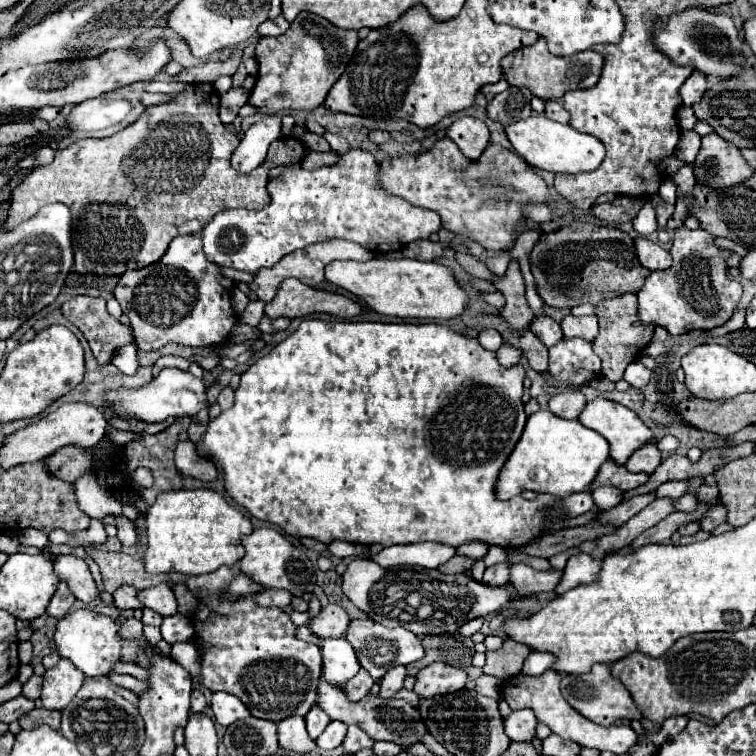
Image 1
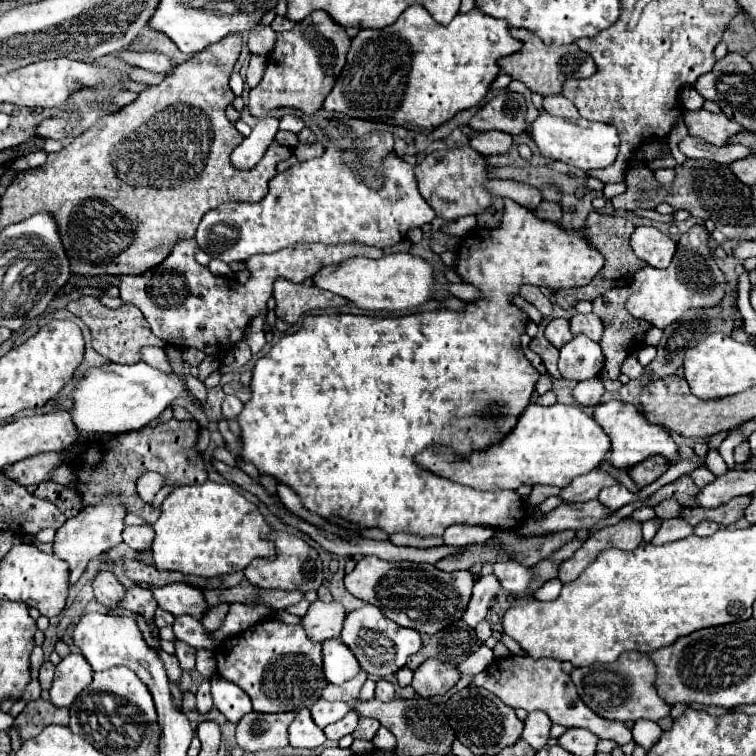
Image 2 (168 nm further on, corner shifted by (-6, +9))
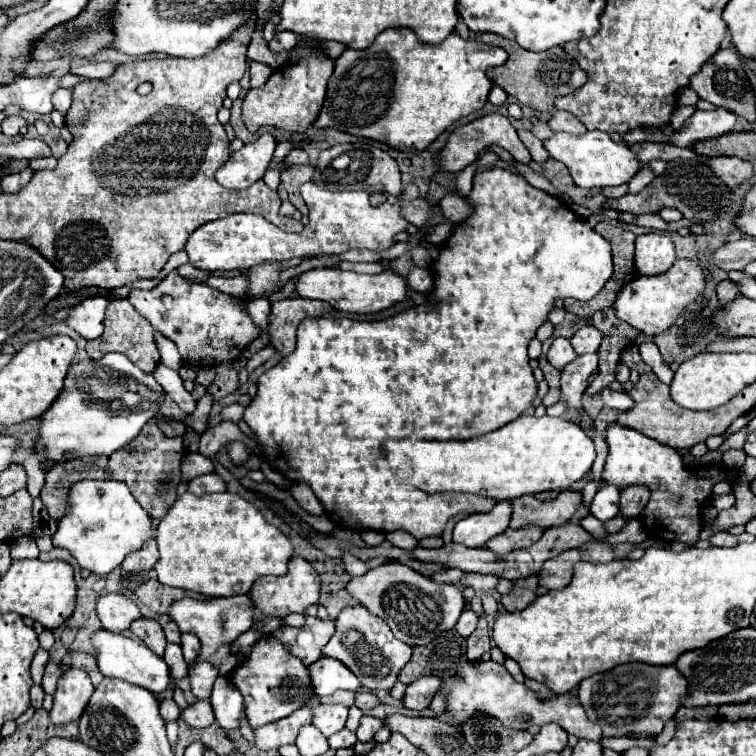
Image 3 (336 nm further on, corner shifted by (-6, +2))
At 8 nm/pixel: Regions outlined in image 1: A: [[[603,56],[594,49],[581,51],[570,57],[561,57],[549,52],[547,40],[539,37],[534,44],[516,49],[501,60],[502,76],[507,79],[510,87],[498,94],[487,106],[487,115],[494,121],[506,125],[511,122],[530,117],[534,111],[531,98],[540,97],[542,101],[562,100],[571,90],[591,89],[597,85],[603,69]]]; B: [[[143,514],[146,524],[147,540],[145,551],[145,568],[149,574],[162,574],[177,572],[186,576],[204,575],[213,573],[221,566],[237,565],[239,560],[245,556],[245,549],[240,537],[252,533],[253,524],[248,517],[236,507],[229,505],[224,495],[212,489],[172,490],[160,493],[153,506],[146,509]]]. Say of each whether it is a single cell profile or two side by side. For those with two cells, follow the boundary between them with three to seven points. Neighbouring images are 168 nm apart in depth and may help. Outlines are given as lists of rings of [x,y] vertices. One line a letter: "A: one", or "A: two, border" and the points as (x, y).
A: two, border (510, 86), (525, 86), (534, 95)
B: one

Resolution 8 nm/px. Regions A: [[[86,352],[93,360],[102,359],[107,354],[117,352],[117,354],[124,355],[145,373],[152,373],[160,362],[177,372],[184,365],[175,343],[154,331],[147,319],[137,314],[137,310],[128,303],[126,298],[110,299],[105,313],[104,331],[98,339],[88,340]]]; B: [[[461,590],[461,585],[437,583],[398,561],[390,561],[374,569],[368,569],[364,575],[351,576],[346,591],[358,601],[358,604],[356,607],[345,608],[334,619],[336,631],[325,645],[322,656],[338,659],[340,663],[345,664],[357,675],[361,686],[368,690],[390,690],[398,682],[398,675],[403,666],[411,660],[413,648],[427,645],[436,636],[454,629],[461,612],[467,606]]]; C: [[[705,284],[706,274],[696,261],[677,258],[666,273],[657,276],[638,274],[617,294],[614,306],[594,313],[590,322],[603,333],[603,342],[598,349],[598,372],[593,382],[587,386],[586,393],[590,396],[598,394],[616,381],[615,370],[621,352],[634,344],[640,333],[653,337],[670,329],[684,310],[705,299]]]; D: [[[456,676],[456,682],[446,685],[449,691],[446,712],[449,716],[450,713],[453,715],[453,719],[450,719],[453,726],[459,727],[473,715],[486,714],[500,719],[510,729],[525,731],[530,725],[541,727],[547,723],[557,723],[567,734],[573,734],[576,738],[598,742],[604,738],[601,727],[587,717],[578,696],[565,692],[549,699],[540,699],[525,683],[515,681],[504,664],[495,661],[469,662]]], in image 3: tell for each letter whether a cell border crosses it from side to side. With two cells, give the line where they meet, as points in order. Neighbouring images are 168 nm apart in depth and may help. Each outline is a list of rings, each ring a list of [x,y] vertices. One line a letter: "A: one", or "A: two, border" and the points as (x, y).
A: two, border (154, 331), (154, 343), (160, 361)
B: two, border (358, 604), (363, 605), (372, 614), (376, 614), (397, 638), (403, 640), (412, 648)
C: two, border (614, 305), (615, 313), (640, 332)
D: one

